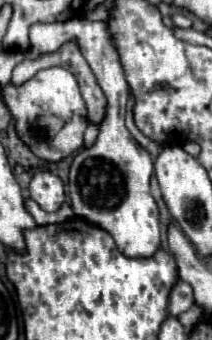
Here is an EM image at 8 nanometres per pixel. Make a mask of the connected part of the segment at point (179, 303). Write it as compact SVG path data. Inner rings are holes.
M177 282L171 290L171 296L169 296L169 314L171 316L179 316L181 312L189 310L191 308L191 298L193 298L193 290L187 282Z

